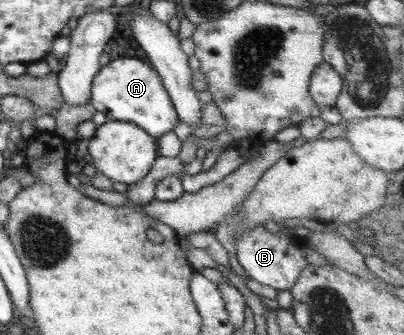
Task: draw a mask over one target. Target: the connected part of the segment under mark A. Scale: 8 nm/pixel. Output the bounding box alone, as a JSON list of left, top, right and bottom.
[90,57,179,138]

